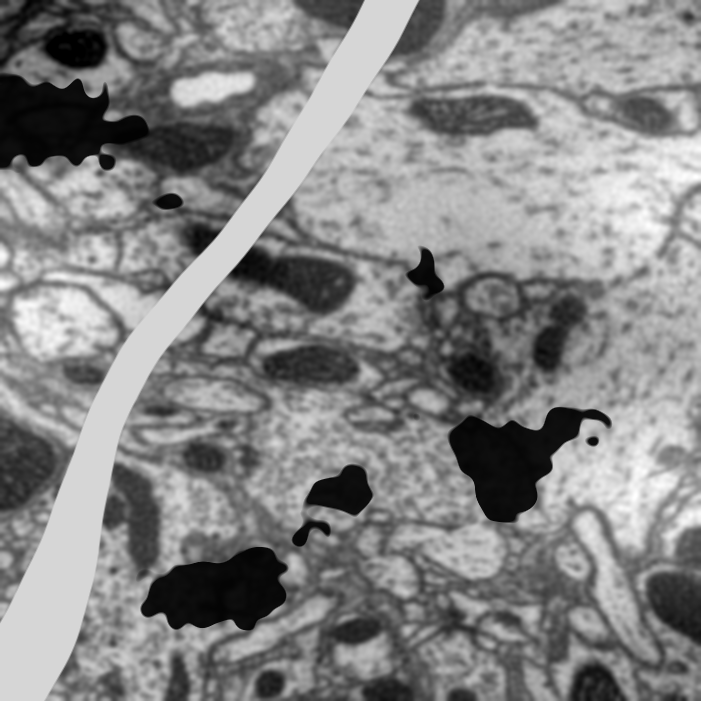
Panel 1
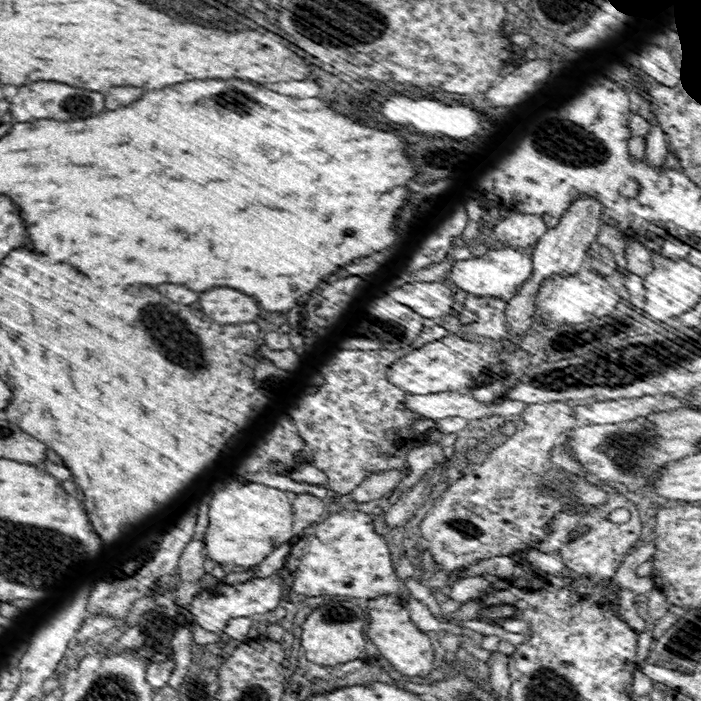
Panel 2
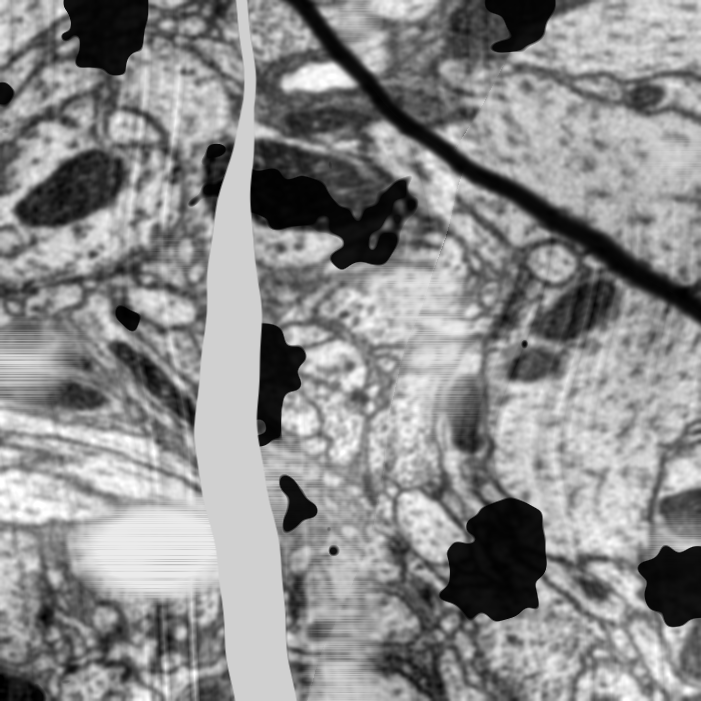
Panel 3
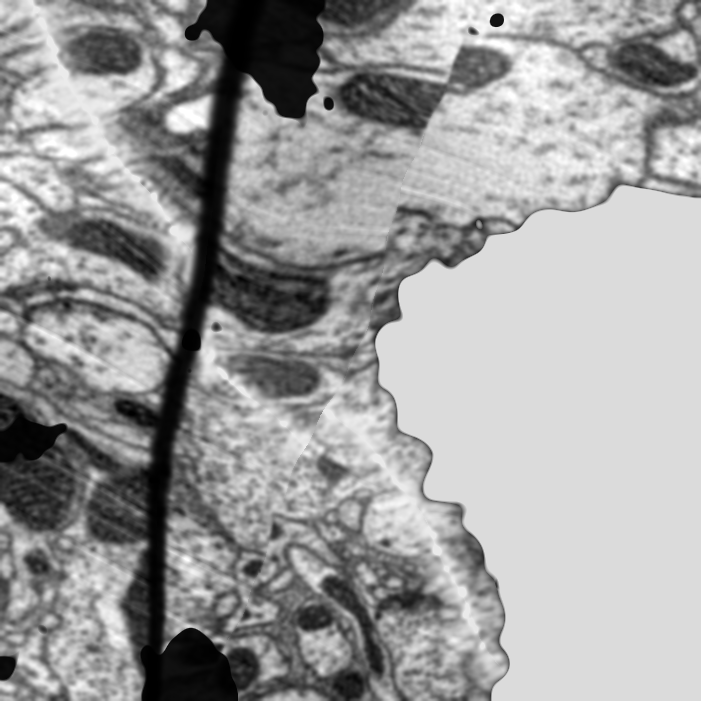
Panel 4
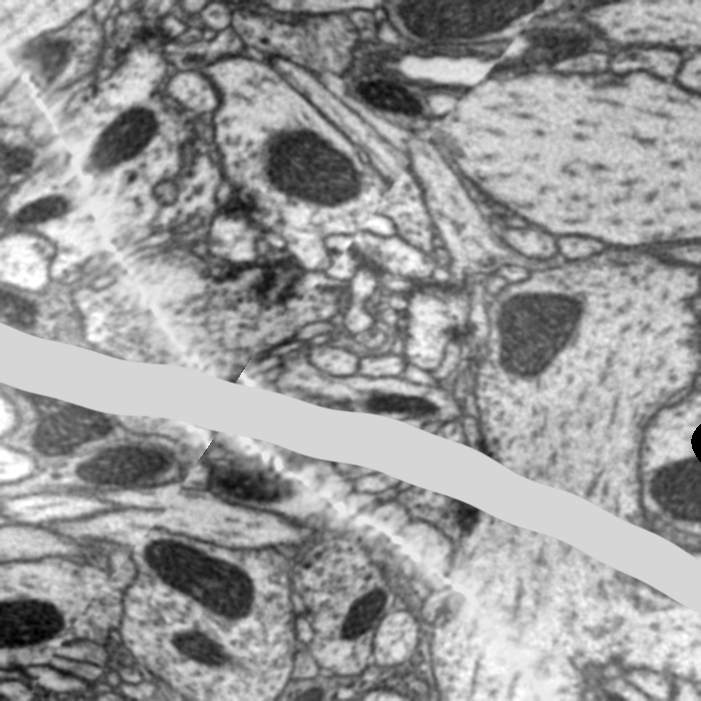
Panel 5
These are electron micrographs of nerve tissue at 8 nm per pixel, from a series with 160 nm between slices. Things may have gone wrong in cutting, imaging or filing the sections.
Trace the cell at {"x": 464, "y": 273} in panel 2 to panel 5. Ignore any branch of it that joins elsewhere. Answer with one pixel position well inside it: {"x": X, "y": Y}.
{"x": 229, "y": 238}

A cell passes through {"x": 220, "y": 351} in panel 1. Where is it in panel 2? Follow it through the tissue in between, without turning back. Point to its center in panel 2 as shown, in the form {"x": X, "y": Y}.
{"x": 435, "y": 300}

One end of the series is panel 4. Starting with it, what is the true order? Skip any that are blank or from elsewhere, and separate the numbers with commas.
4, 1, 2, 3, 5

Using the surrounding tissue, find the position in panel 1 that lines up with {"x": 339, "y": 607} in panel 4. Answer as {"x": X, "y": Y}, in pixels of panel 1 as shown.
{"x": 373, "y": 621}

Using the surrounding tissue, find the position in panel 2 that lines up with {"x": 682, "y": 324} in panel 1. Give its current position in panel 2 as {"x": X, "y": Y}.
{"x": 41, "y": 308}

